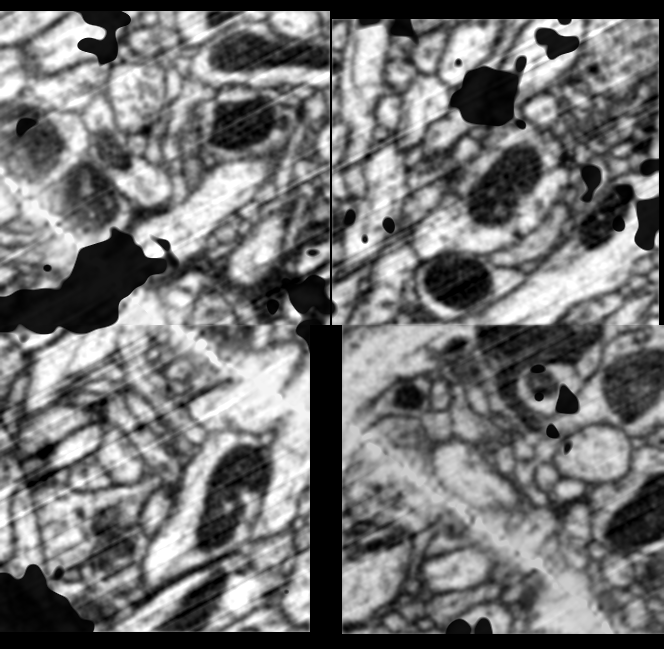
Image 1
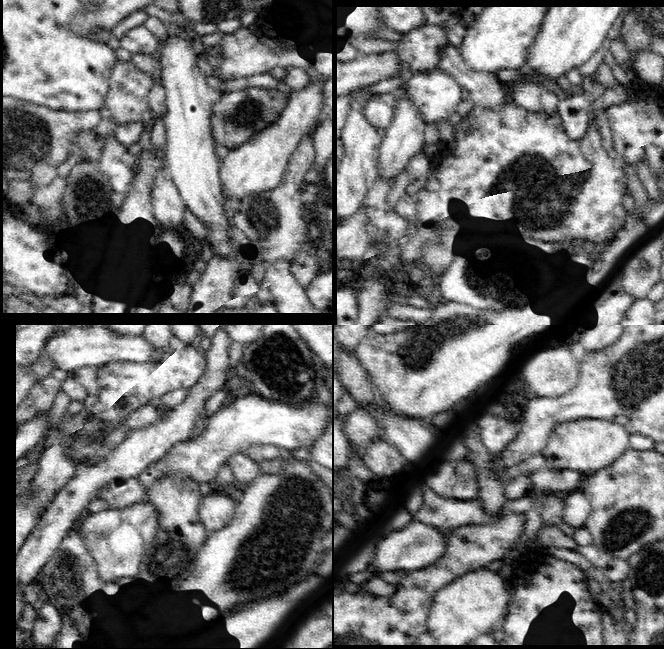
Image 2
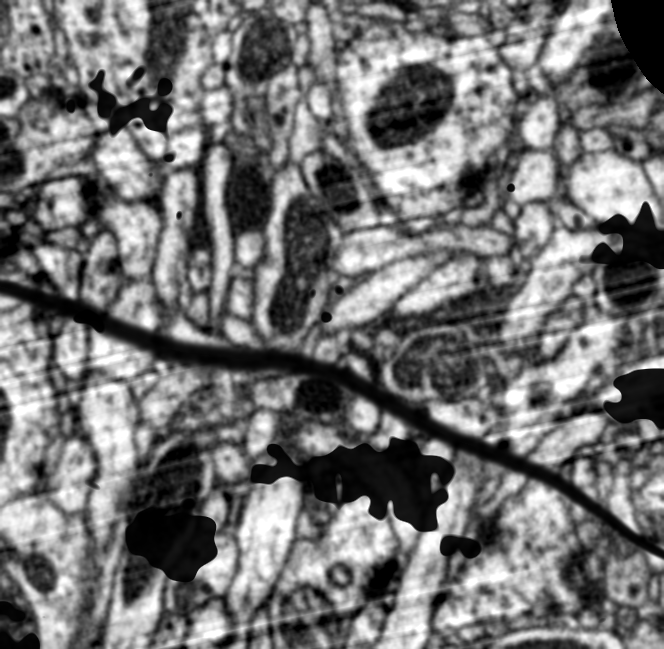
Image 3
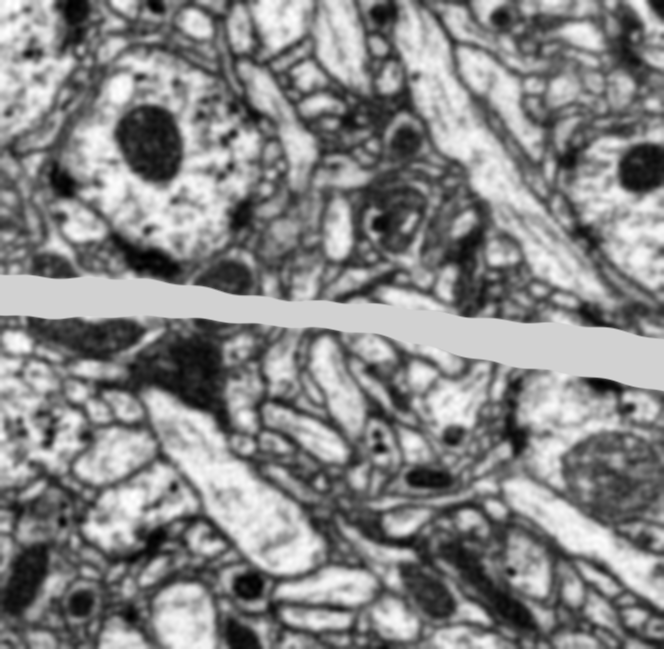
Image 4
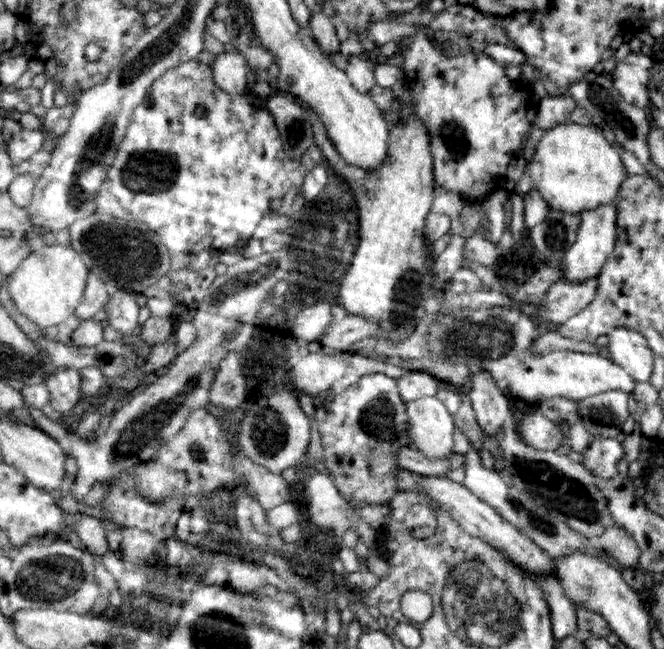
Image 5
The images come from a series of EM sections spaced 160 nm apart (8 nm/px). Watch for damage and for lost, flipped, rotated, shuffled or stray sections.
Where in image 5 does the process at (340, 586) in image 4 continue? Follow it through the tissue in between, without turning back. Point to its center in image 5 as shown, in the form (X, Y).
(596, 237)

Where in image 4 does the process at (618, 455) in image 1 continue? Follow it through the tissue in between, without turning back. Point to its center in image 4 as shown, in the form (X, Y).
(114, 453)

